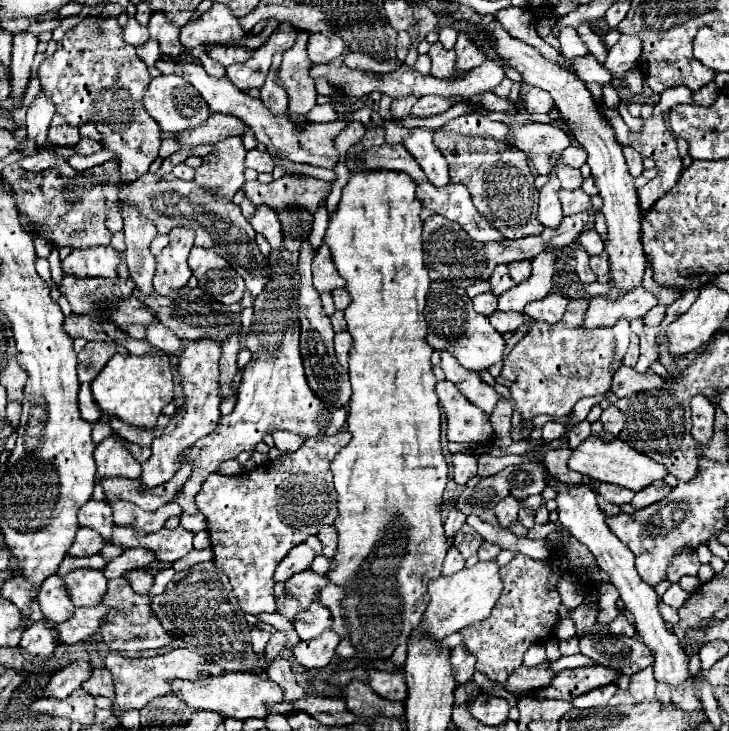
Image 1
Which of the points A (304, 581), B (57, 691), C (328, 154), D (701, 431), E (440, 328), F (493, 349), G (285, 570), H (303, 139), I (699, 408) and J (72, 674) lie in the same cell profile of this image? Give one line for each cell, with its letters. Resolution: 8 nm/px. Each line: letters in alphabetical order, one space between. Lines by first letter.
A
B J
C H
D I
E F
G

